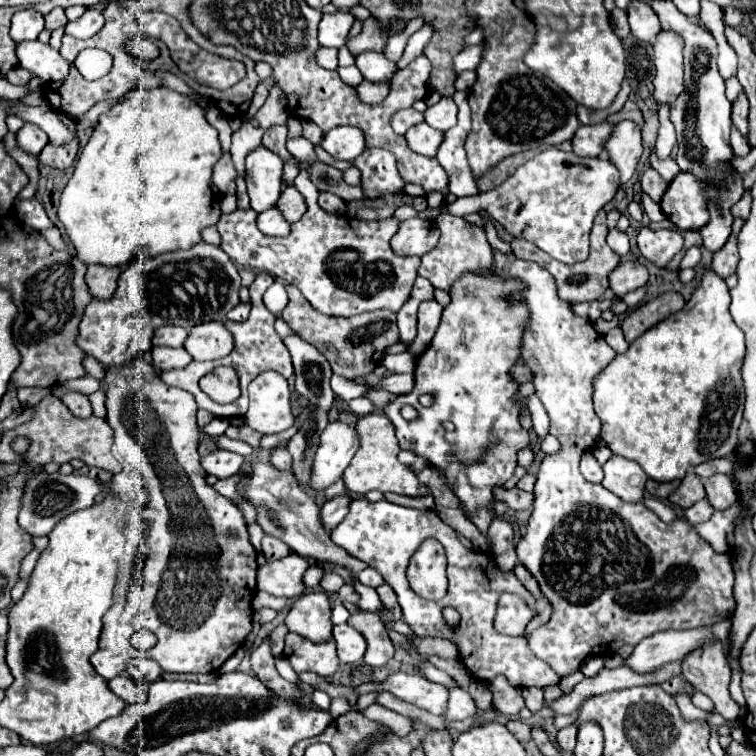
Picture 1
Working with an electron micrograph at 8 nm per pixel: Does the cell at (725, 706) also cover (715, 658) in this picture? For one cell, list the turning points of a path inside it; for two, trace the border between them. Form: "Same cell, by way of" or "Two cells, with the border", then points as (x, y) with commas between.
Same cell, by way of (718, 682)

